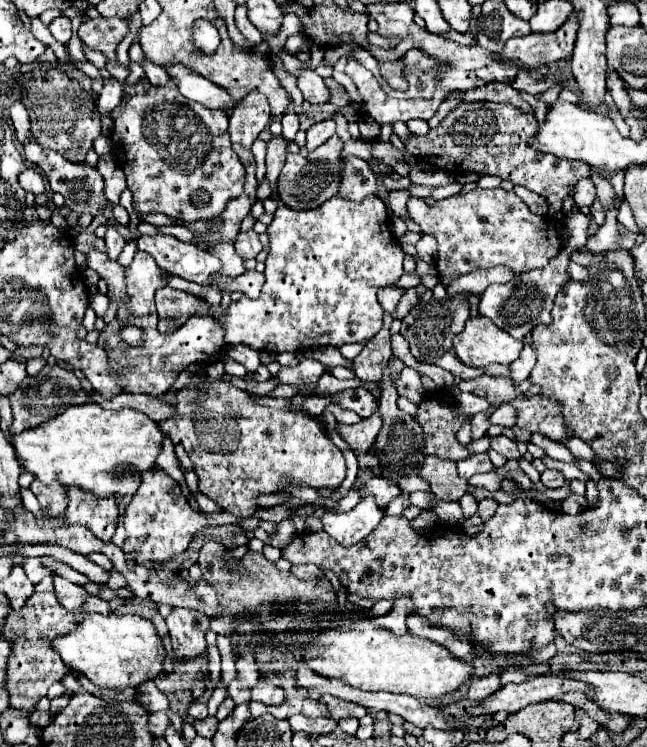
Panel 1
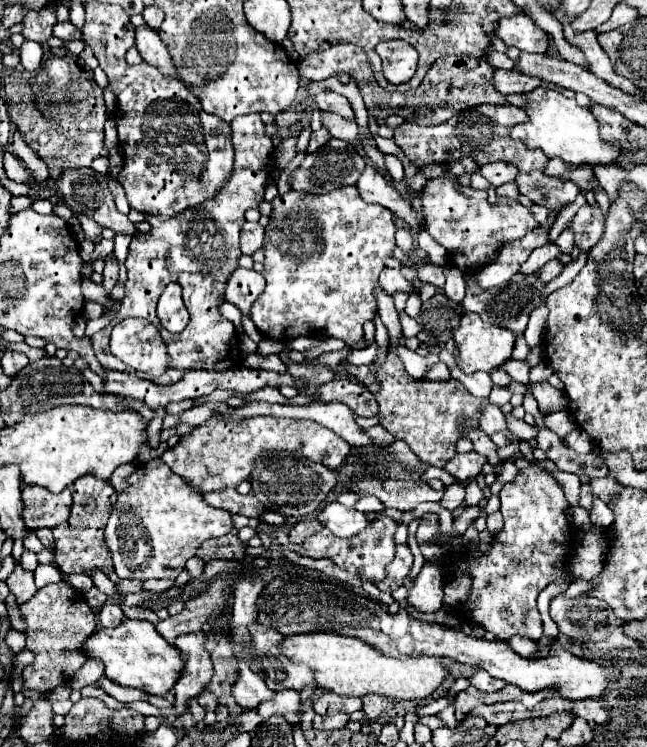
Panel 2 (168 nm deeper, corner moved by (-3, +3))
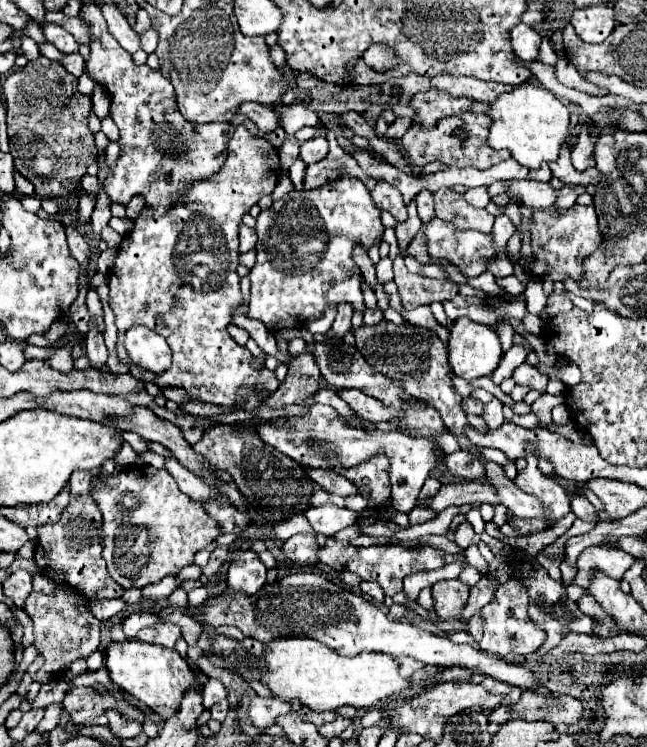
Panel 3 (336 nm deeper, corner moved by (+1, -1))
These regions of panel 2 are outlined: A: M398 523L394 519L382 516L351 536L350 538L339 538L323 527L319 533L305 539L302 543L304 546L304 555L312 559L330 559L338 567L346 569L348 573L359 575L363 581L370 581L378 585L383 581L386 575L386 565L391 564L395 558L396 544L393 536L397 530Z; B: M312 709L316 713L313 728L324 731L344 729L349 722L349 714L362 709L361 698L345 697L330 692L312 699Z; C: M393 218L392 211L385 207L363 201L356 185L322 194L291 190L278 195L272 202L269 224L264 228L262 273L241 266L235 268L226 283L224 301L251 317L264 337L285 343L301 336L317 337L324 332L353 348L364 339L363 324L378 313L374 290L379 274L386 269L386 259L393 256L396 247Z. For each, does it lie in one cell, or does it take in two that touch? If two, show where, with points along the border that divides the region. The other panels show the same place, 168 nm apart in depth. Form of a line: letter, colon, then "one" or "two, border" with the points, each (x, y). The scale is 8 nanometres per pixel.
A: one
B: two, border (316, 714), (332, 715), (337, 712), (346, 712), (348, 714)
C: two, border (262, 273), (265, 282), (264, 290), (252, 303), (250, 307), (251, 316)

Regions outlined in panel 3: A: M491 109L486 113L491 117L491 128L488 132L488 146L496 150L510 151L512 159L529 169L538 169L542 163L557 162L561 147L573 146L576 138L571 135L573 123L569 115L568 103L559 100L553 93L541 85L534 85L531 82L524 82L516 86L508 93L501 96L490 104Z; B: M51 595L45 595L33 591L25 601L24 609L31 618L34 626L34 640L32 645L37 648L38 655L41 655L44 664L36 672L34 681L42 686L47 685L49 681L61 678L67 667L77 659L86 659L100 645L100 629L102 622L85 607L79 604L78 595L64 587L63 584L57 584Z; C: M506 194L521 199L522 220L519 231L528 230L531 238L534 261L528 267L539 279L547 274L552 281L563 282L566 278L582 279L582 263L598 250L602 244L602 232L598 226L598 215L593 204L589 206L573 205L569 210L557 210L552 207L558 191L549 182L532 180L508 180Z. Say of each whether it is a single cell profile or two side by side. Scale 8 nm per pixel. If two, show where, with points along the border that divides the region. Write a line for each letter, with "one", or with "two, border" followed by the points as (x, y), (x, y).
A: one
B: one
C: two, border (521, 205), (531, 208), (551, 207)

